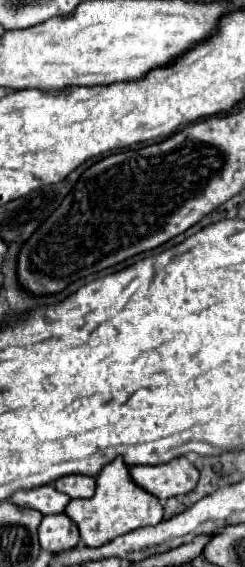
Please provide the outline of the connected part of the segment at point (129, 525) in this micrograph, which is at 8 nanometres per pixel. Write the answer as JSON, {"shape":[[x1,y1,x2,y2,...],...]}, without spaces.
{"shape":[[112,460,112,464,106,464,96,476,96,494,90,500,70,500,64,514,78,526,82,544,98,548,136,528,156,526,162,522,164,512,158,498,152,498,146,490,132,482,130,470,124,468,124,462]]}

